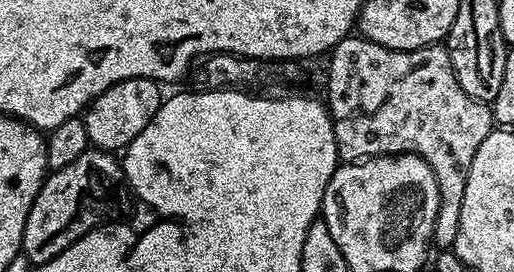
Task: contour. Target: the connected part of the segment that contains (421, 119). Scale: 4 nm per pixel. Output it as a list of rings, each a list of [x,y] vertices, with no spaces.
[[[351,34],[344,37],[332,49],[328,56],[329,60],[330,69],[326,72],[326,96],[324,95],[324,100],[330,110],[330,119],[334,121],[334,133],[336,134],[339,161],[357,162],[359,160],[371,160],[373,156],[400,156],[409,154],[418,156],[424,162],[428,162],[428,166],[434,172],[434,177],[438,183],[436,189],[438,216],[434,219],[432,240],[433,243],[435,240],[439,244],[437,246],[439,249],[453,249],[456,230],[460,230],[460,206],[464,206],[464,186],[468,186],[468,170],[472,166],[472,158],[476,158],[476,150],[480,146],[480,142],[484,142],[484,138],[488,138],[488,134],[495,131],[496,128],[493,107],[487,101],[477,100],[468,94],[464,94],[464,90],[458,81],[458,75],[454,72],[450,52],[441,43],[429,44],[427,48],[417,48],[411,52],[394,52],[390,48],[374,44],[361,34]]]

